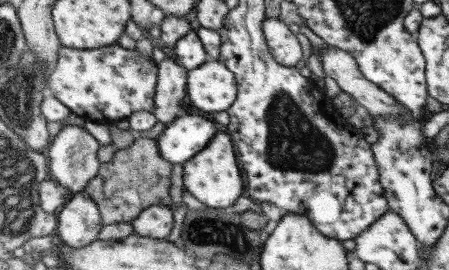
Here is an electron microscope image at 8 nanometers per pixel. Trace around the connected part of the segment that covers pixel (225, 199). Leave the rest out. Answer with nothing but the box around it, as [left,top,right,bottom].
[184,130,244,210]

